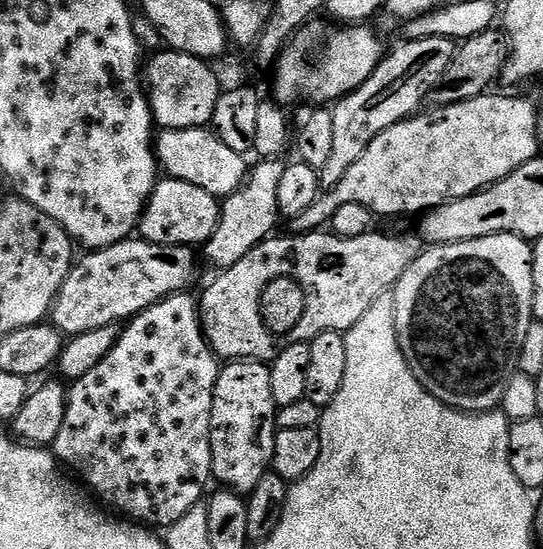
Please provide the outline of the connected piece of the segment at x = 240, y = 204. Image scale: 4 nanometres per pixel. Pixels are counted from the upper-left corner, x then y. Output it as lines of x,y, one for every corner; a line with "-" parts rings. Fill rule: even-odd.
284,158
261,159
260,162
250,170
245,186
239,188
234,195
228,196
221,203
221,220
215,229
215,233
204,244
203,255
217,266
224,269
235,265
239,257
247,257
255,245
259,245
265,239
270,238
278,230
277,219
279,212
277,202
279,201
279,181
283,178
283,169
287,165

